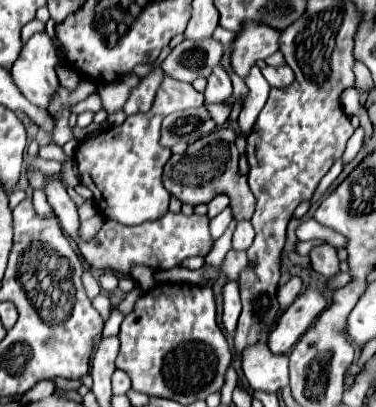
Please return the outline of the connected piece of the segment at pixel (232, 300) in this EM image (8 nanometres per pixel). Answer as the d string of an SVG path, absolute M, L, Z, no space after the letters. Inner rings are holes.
M229 281L223 289L223 325L229 335L235 335L235 327L241 315L241 299L239 287L235 281Z

